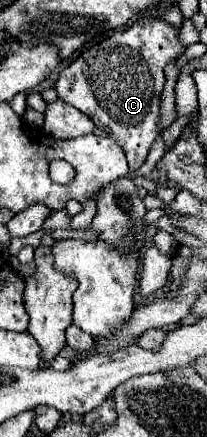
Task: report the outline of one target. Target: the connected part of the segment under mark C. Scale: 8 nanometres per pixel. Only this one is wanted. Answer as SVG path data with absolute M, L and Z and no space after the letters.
M141 17L125 31L113 31L107 39L83 51L61 71L55 89L65 103L77 107L95 127L105 129L107 135L117 141L127 157L129 169L135 171L145 163L159 135L159 101L165 83L163 67L183 51L185 47L179 41L179 33L163 19Z

